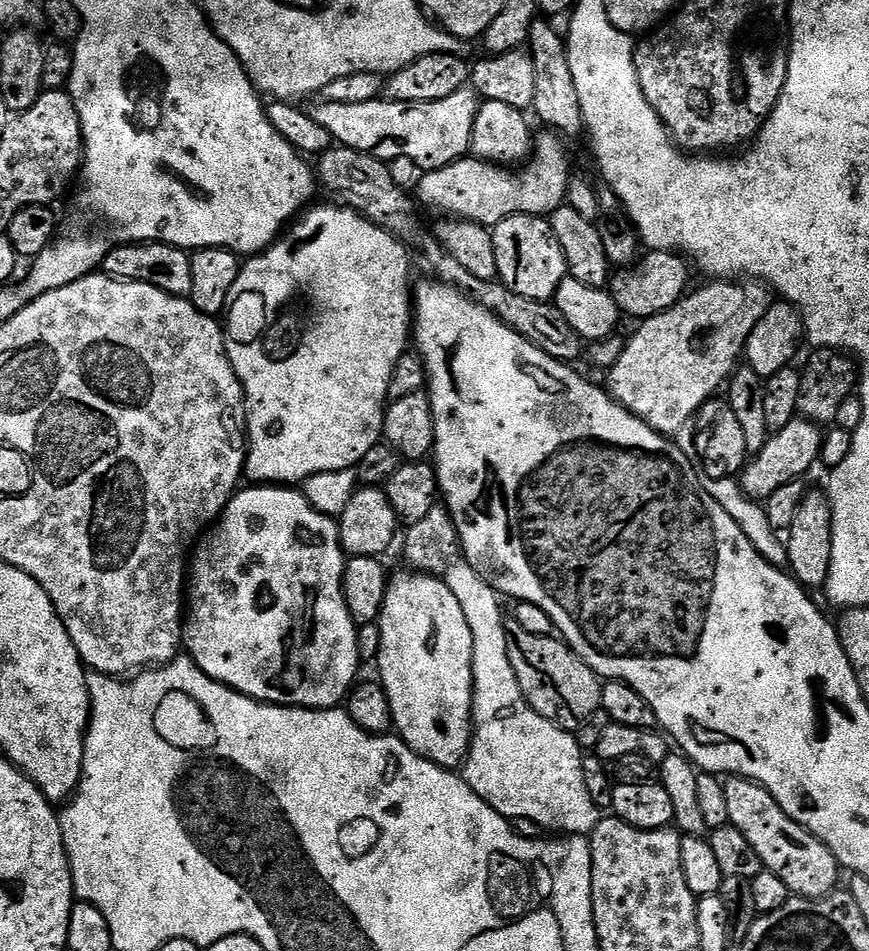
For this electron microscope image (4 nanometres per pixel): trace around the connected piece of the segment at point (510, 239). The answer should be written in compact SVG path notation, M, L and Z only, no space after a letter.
M521 214L495 224L491 234L500 283L524 298L551 301L560 283L568 276L568 263L562 254L562 246L558 246L558 238L554 238L551 223L542 216Z

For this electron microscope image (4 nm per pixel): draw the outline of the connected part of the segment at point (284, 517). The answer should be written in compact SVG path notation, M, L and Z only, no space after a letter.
M247 486L241 487L239 491L233 495L228 501L224 511L220 514L220 519L215 521L214 526L209 527L207 531L201 535L198 543L195 545L194 551L190 556L190 567L186 572L186 619L182 624L182 644L186 649L187 655L191 656L192 661L203 670L207 676L214 678L218 682L222 682L227 688L233 688L236 692L241 692L243 696L249 696L255 700L262 700L265 704L283 704L285 708L335 708L345 703L346 697L352 691L357 683L356 671L362 667L362 661L358 652L358 644L356 642L358 625L352 621L350 614L346 610L346 602L342 594L342 574L344 573L344 561L346 553L340 546L340 532L335 519L326 514L322 514L318 510L314 510L308 499L304 497L303 491L297 490L292 486Z

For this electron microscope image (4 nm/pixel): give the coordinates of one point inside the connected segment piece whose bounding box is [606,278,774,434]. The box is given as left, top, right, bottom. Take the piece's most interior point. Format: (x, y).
(677, 360)

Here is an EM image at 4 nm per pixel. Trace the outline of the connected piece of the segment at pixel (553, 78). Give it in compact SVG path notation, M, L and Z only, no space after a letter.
M544 18L534 21L526 45L527 51L532 53L534 62L534 102L531 111L536 112L545 129L569 138L568 136L576 136L579 132L585 131L584 119L580 113L578 90L574 90L574 78L570 74L565 37L561 33L559 36L547 22L549 23Z

